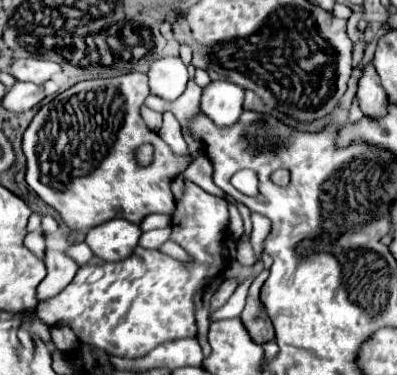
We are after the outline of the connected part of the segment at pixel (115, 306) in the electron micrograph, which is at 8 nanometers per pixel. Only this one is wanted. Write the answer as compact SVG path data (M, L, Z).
M185 182L185 194L177 202L177 208L173 212L170 239L179 246L183 246L189 252L189 256L193 256L193 262L185 264L185 262L173 260L171 256L163 254L161 250L145 250L145 248L137 246L133 250L133 254L121 262L85 264L77 270L77 276L73 278L73 282L69 286L65 286L65 290L61 294L57 294L37 306L37 316L47 326L65 320L71 324L71 328L75 330L75 334L81 342L95 344L97 348L107 350L111 356L123 356L123 358L141 358L163 342L195 336L197 326L195 326L193 294L197 292L197 288L205 286L209 276L219 274L227 266L227 258L221 254L227 226L229 226L227 202L223 198L207 194L193 182Z

